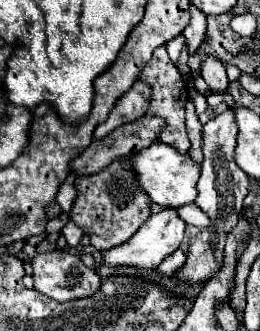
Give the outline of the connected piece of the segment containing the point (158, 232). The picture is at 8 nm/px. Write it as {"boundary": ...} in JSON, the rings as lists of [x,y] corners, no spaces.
{"boundary":[[[161,210],[157,214],[151,214],[145,224],[123,244],[103,252],[103,258],[109,266],[141,266],[141,268],[157,268],[173,250],[179,248],[183,236],[185,236],[185,222],[179,218],[177,210]]]}

